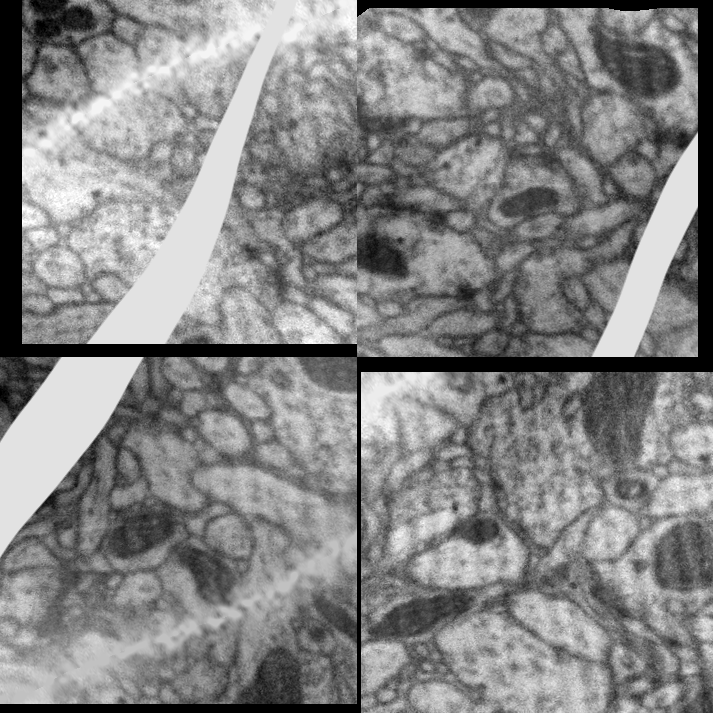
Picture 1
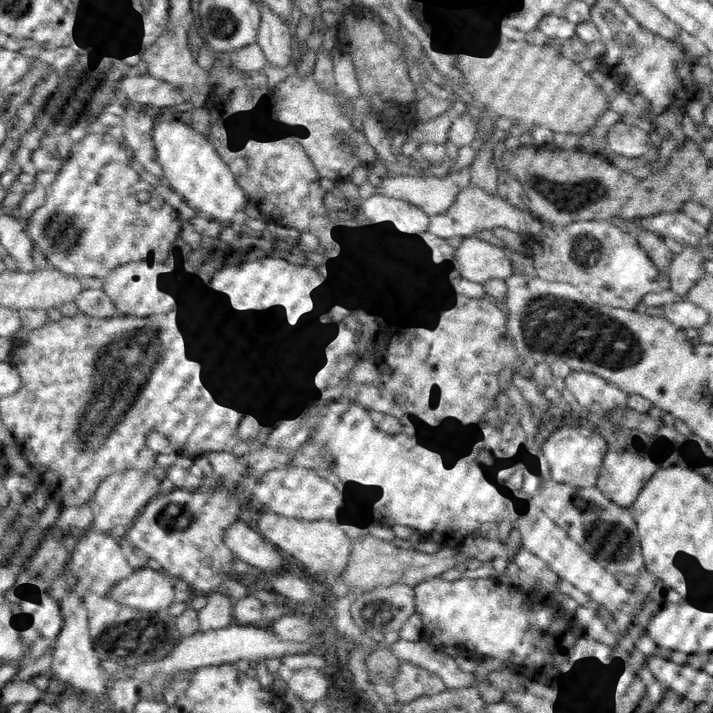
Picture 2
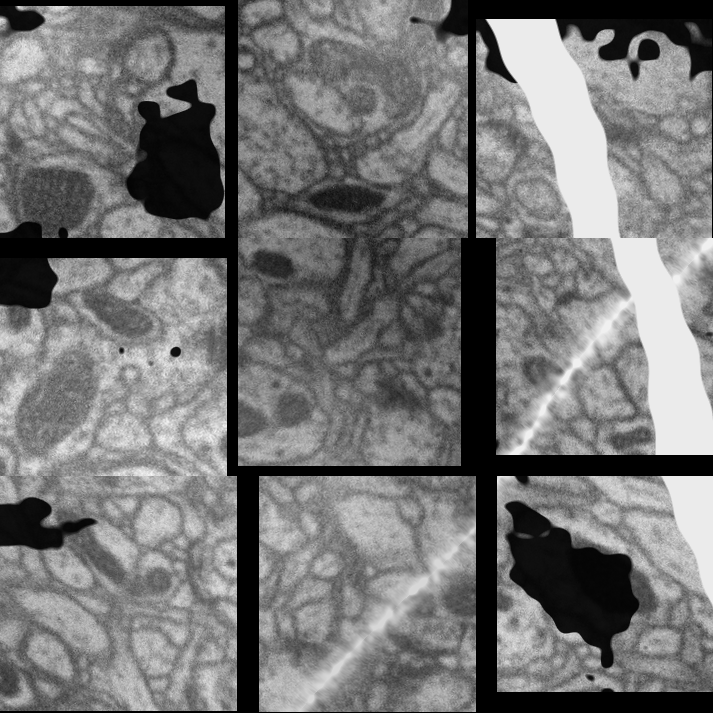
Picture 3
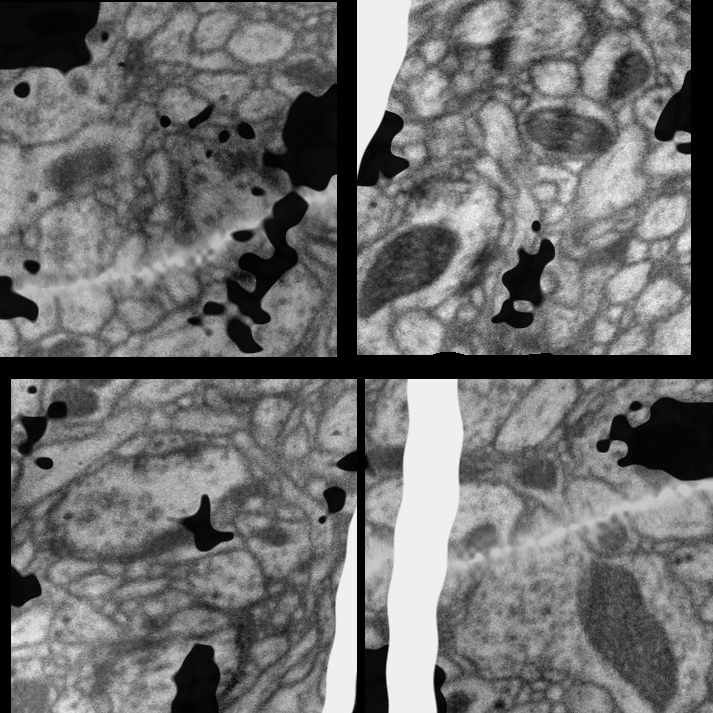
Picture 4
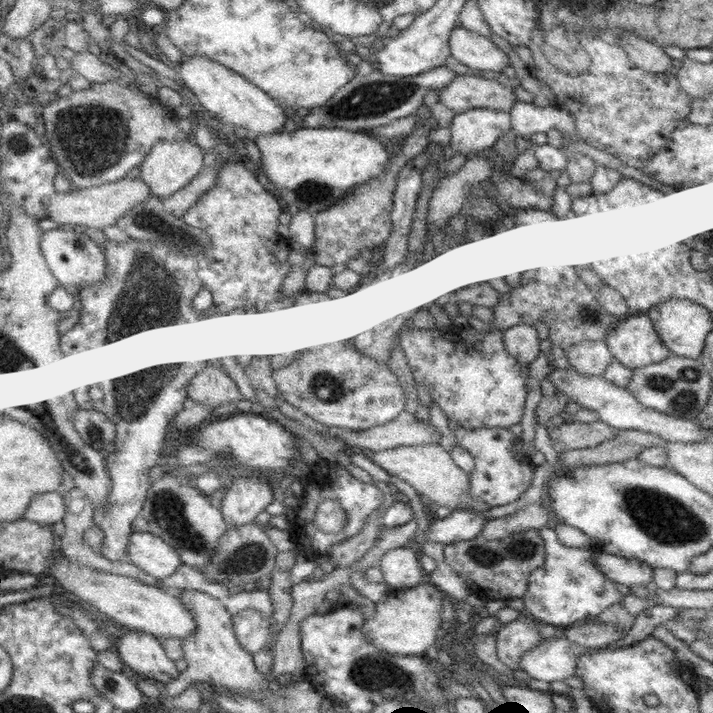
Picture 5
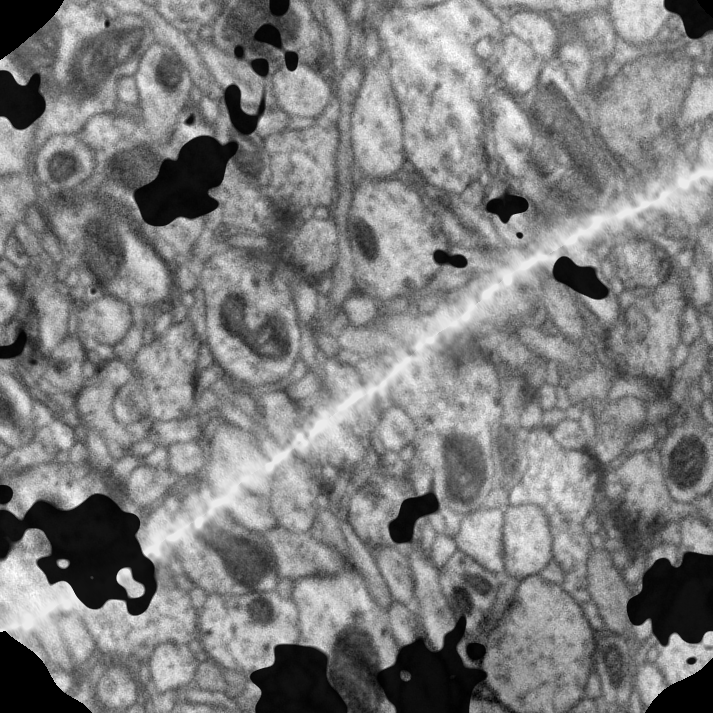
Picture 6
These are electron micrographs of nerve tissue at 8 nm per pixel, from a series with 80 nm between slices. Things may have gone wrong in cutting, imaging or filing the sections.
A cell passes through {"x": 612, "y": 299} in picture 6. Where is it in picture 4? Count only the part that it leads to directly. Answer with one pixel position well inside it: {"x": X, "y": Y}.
{"x": 213, "y": 28}

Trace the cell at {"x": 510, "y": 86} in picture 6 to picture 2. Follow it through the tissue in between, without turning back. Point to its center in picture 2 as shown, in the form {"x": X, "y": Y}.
{"x": 276, "y": 36}

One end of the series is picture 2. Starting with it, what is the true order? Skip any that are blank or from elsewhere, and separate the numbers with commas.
2, 4, 1, 5, 3, 6

